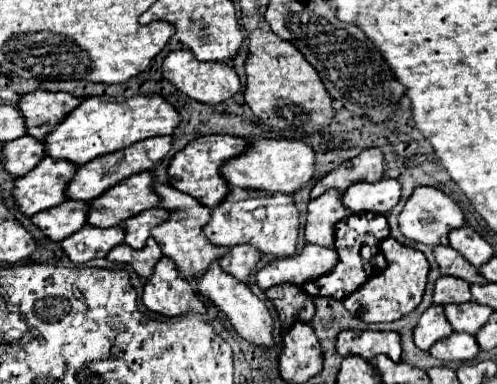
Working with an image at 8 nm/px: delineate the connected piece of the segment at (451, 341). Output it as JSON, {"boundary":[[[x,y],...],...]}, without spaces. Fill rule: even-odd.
{"boundary":[[[451,333],[429,349],[429,353],[441,361],[471,361],[479,351],[479,343],[469,333]]]}

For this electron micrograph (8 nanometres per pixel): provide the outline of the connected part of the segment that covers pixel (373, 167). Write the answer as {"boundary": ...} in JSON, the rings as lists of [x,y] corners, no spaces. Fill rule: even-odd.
{"boundary":[[[377,147],[365,149],[357,157],[341,163],[337,169],[329,171],[321,181],[317,181],[315,187],[311,189],[311,197],[319,197],[333,187],[345,191],[347,187],[359,181],[371,181],[371,183],[379,181],[383,177],[383,161],[385,157],[381,149]]]}

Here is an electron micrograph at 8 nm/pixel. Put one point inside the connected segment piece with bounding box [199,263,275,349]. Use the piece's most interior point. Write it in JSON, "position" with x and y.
{"position":[247,313]}

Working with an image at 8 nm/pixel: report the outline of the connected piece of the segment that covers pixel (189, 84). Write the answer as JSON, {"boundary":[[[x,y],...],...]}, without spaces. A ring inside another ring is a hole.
{"boundary":[[[181,49],[181,51],[171,51],[165,59],[163,59],[163,69],[165,69],[165,79],[169,79],[179,91],[183,91],[187,97],[207,103],[207,105],[217,105],[229,97],[233,97],[241,83],[239,83],[239,75],[235,73],[235,69],[227,63],[201,63],[189,49]]]}

